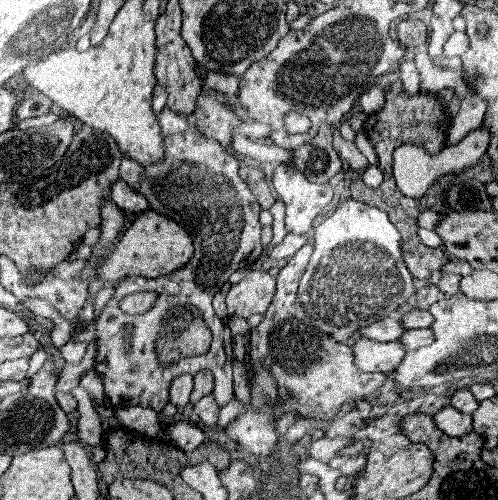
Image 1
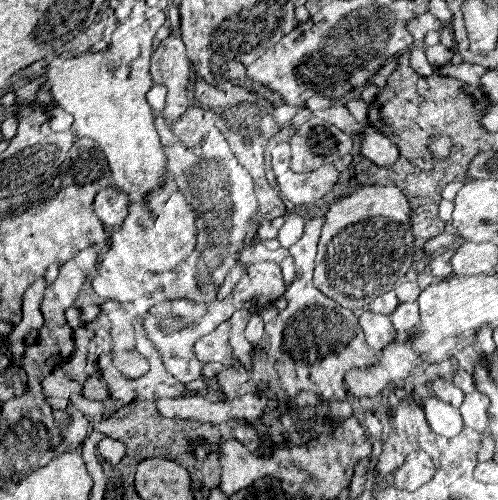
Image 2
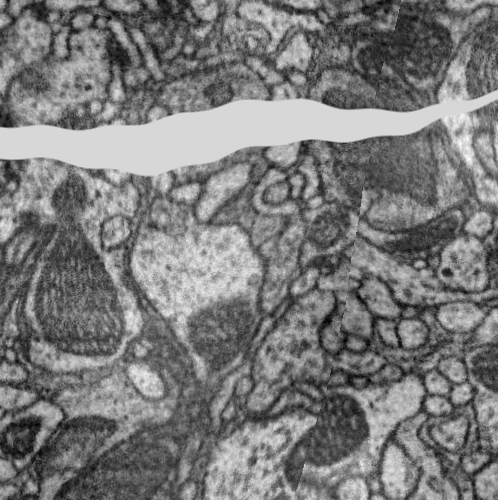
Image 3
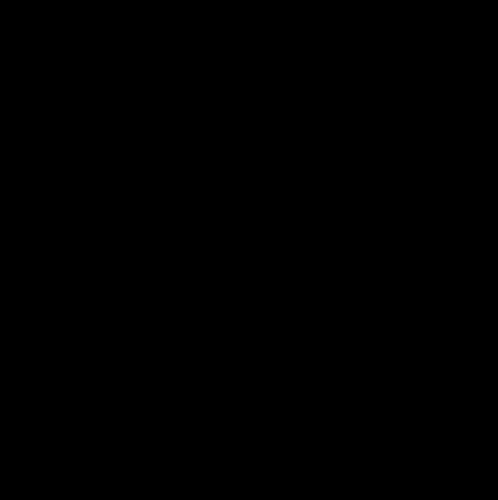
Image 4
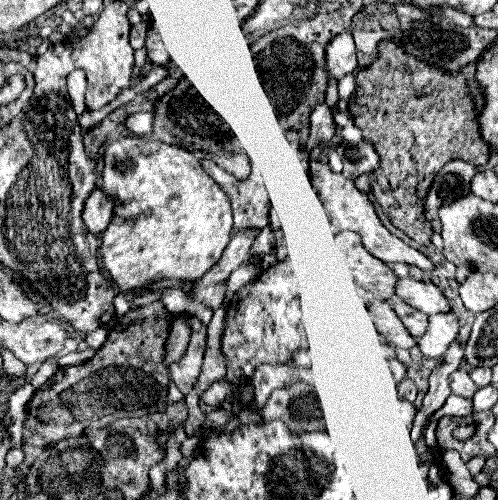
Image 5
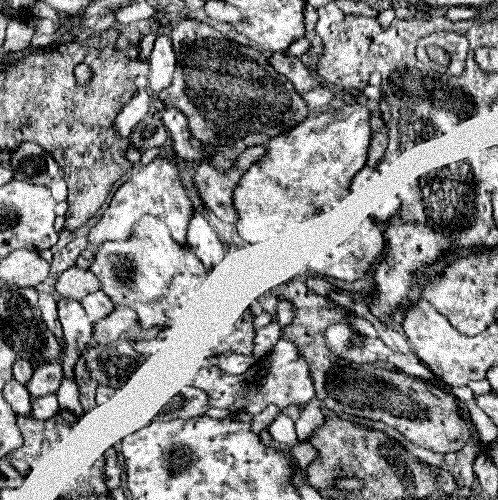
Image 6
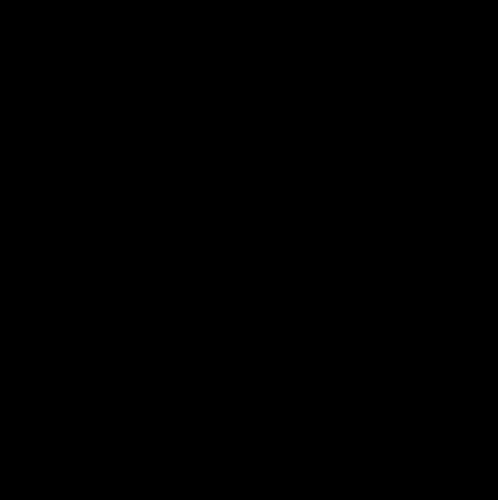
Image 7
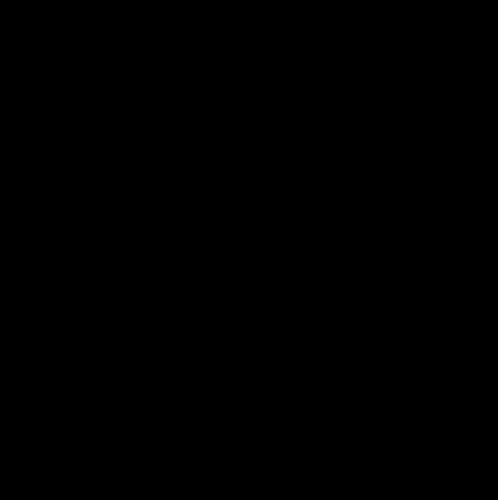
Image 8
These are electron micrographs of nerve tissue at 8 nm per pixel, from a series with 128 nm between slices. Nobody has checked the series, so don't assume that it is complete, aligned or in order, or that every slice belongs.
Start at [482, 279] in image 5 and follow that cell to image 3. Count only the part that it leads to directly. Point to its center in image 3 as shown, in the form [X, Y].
[458, 316]

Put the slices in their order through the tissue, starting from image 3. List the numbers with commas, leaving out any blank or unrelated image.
3, 5, 6, 2, 1

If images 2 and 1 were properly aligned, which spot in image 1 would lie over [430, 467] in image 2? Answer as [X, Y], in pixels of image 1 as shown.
[429, 461]

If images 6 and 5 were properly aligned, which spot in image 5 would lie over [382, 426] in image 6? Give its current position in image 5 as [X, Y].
[115, 420]

